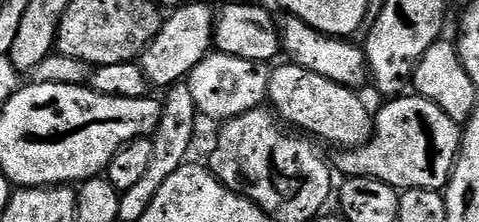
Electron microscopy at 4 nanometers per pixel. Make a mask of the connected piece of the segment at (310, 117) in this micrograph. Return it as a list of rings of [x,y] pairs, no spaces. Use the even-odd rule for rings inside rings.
[[[290,60],[283,62],[282,66],[274,65],[269,71],[267,98],[270,103],[273,101],[272,109],[290,127],[316,139],[323,138],[327,142],[334,142],[334,147],[337,148],[361,146],[369,140],[373,135],[374,115],[371,110],[369,114],[356,89],[308,71]]]

